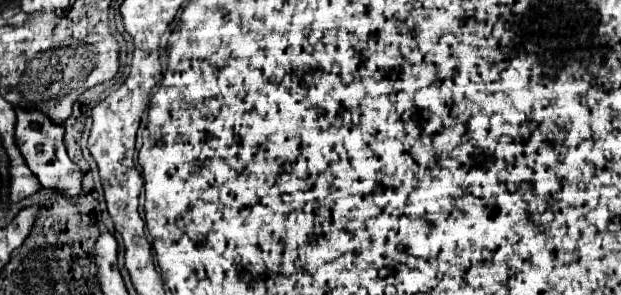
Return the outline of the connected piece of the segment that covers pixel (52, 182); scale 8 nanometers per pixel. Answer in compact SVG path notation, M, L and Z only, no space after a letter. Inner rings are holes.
M16 108L16 118L18 118L16 120L16 146L20 148L32 174L40 180L42 186L58 188L66 196L78 196L82 174L78 166L68 158L68 152L64 146L64 128L58 124L52 124L52 120L44 116L44 112L36 112L36 110Z

